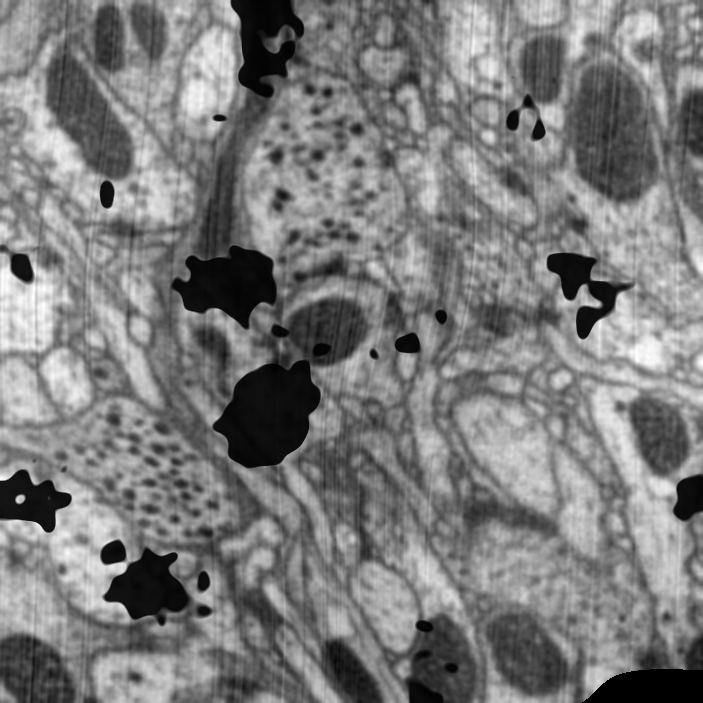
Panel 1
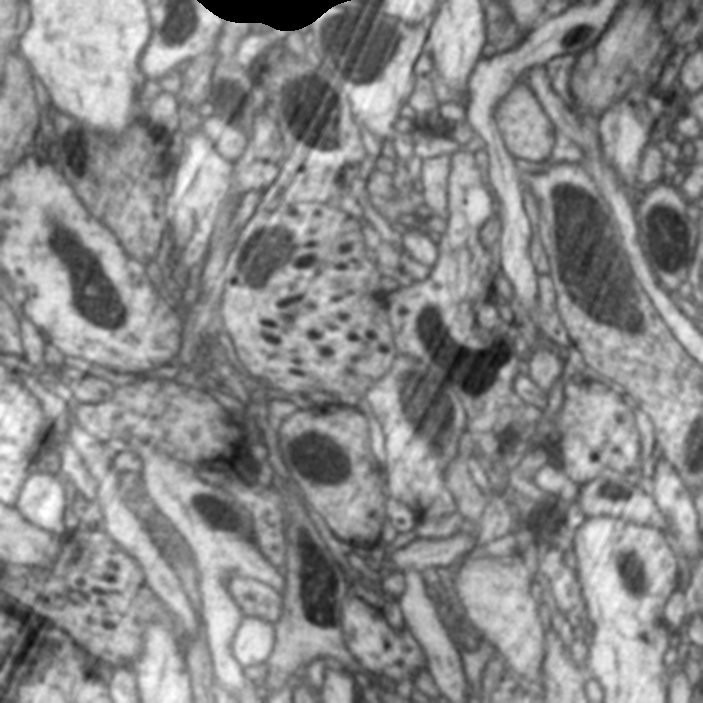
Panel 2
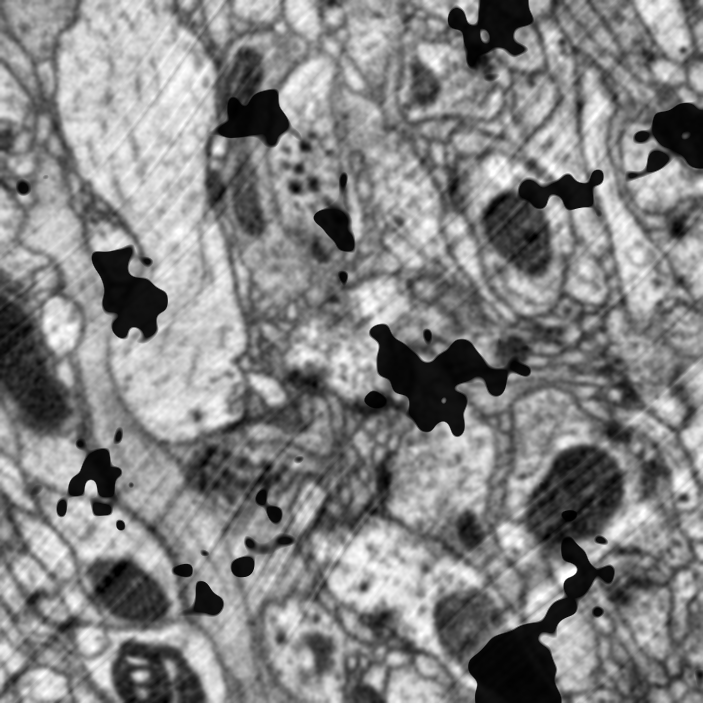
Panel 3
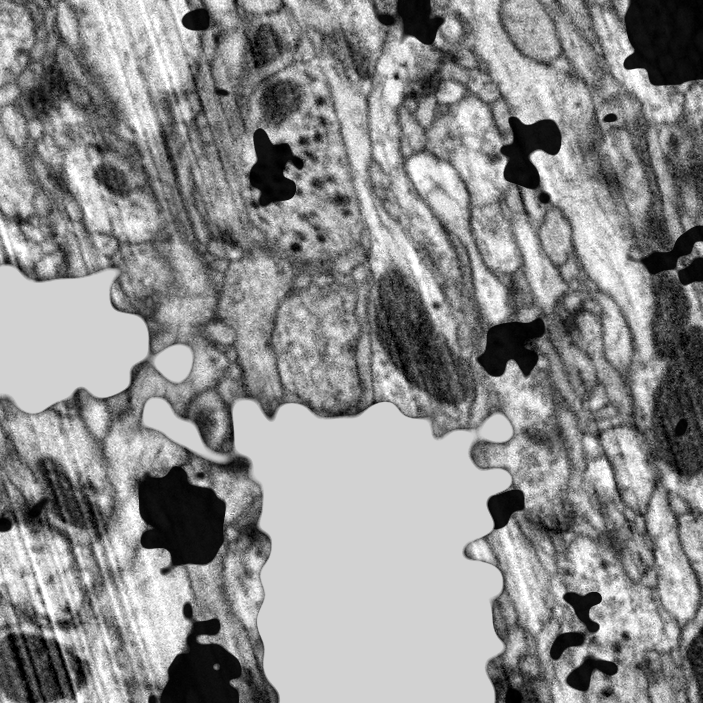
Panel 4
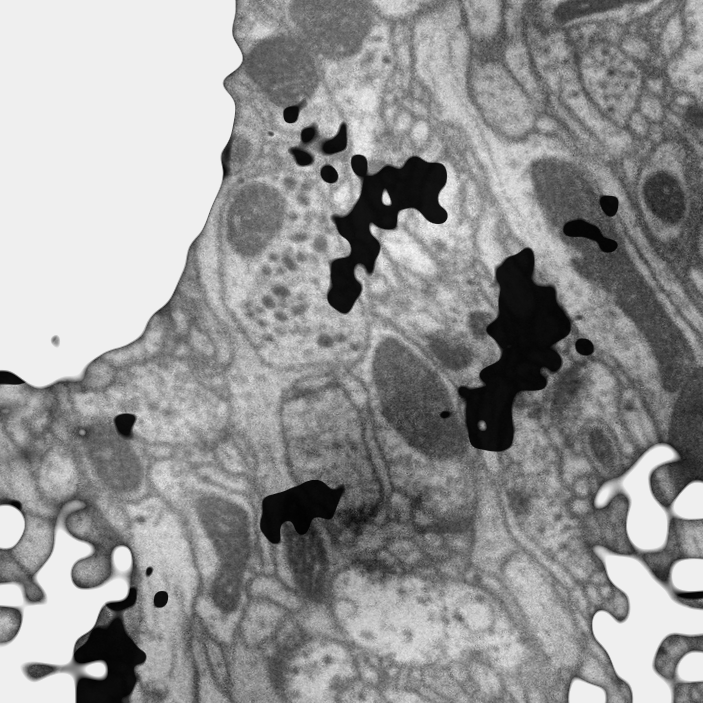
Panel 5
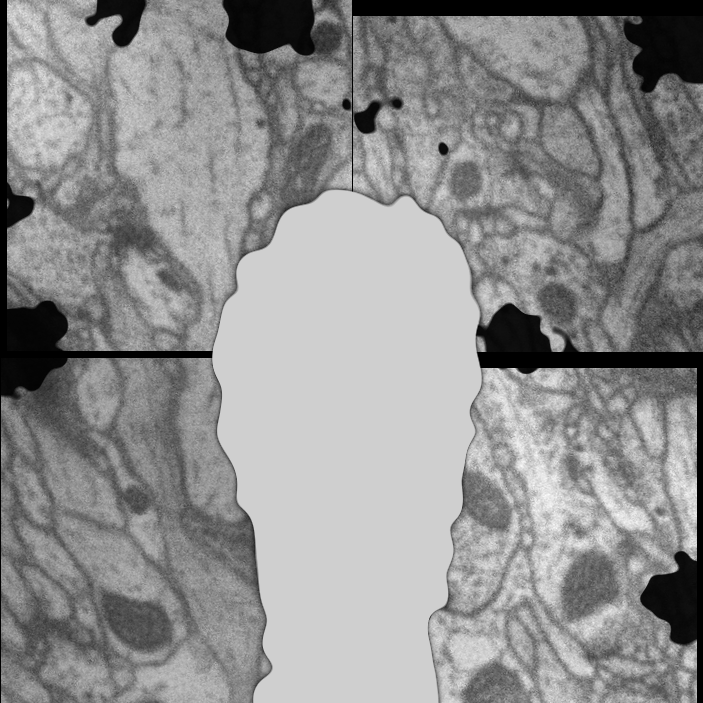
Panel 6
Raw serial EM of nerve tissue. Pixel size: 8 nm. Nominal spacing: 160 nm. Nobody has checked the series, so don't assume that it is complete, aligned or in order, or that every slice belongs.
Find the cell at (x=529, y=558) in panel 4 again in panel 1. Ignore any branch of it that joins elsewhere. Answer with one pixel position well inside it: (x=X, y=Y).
(x=503, y=437)

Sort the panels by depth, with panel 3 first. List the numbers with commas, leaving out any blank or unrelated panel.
3, 6, 4, 5, 2, 1

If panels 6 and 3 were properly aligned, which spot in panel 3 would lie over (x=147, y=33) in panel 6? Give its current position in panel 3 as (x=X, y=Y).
(x=87, y=14)

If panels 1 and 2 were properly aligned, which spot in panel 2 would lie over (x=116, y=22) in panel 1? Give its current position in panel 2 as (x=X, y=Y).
(x=95, y=136)

